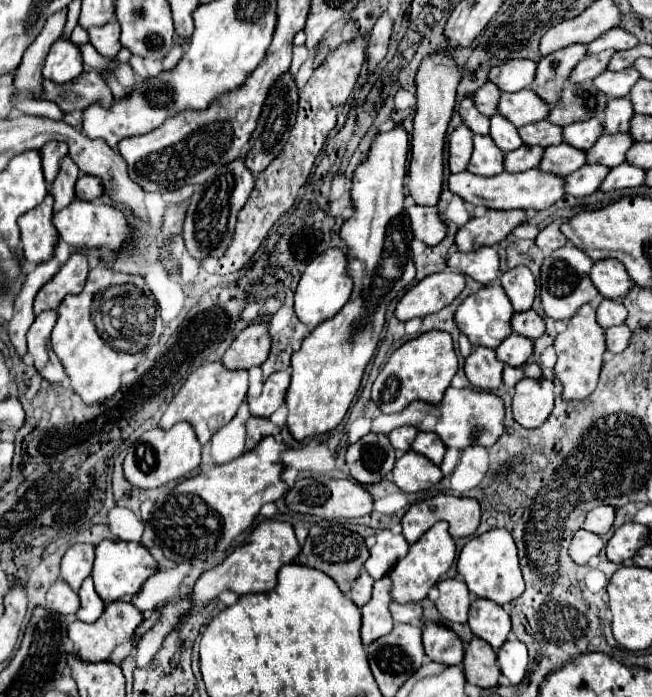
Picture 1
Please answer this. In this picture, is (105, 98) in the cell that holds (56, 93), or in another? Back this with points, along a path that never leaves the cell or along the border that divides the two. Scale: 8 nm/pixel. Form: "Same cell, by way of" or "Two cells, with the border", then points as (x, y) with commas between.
Same cell, by way of (81, 90)

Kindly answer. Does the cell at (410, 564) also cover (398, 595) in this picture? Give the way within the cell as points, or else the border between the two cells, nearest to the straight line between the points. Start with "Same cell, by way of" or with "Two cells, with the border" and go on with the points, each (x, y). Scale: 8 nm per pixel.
Same cell, by way of (402, 580)

